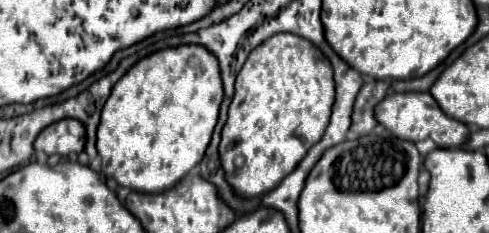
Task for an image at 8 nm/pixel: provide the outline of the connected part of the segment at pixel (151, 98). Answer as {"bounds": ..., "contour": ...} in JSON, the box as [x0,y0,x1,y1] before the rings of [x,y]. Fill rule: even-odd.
{"bounds":[96,44,224,192],"contour":[[[180,44],[180,46],[170,46],[170,48],[162,48],[158,52],[152,52],[148,54],[146,58],[138,60],[118,82],[116,86],[112,88],[112,94],[108,96],[108,102],[104,104],[102,108],[102,118],[100,118],[100,126],[98,126],[98,142],[96,142],[96,148],[98,148],[98,154],[102,158],[102,166],[106,166],[106,176],[116,180],[120,186],[128,186],[130,190],[136,190],[136,192],[162,192],[170,186],[174,186],[180,178],[184,178],[192,168],[196,168],[200,164],[200,160],[204,158],[204,152],[208,148],[208,142],[210,142],[210,136],[212,136],[212,130],[218,122],[218,110],[220,110],[220,104],[222,104],[222,98],[224,98],[224,88],[222,88],[222,82],[220,82],[220,66],[214,58],[214,54],[210,50],[204,50],[204,46],[196,46],[196,44]]]}

